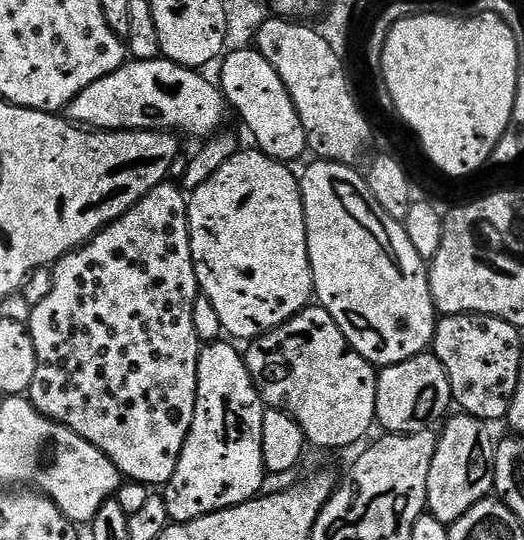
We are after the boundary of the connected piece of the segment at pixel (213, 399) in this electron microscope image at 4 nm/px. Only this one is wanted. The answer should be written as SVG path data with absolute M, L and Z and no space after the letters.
M227 340L208 342L199 352L199 363L197 364L197 408L193 416L193 424L189 428L189 436L181 448L181 456L177 460L177 468L173 472L171 479L165 483L165 489L162 491L165 508L169 508L169 516L172 523L192 522L201 516L209 516L218 510L228 510L231 506L240 506L251 501L252 498L260 497L261 491L264 489L264 487L262 488L263 478L266 479L268 477L265 460L261 456L261 420L265 409L263 397L259 395L259 390L253 384L251 373L247 367L246 357L241 353L241 350L238 350L235 346L230 346L230 344L235 345Z

